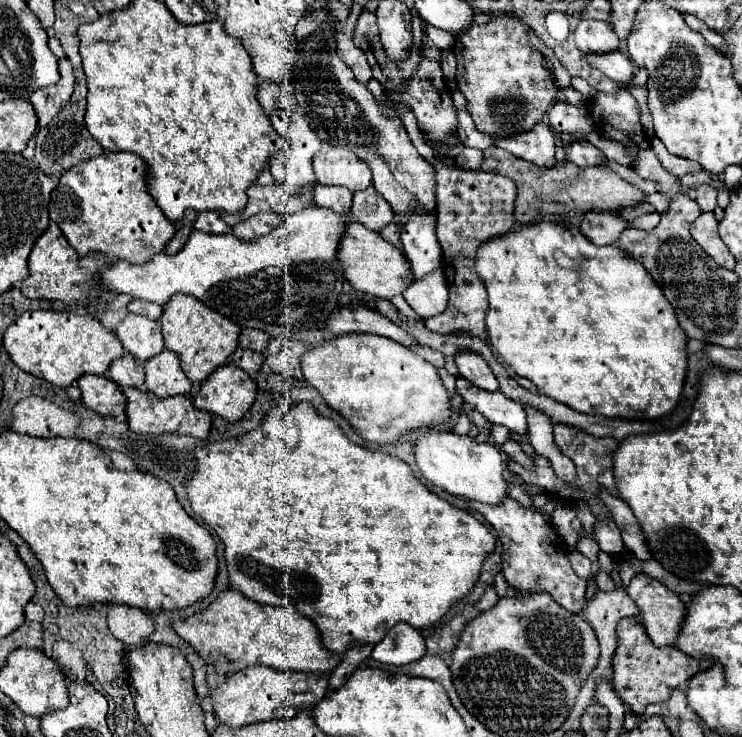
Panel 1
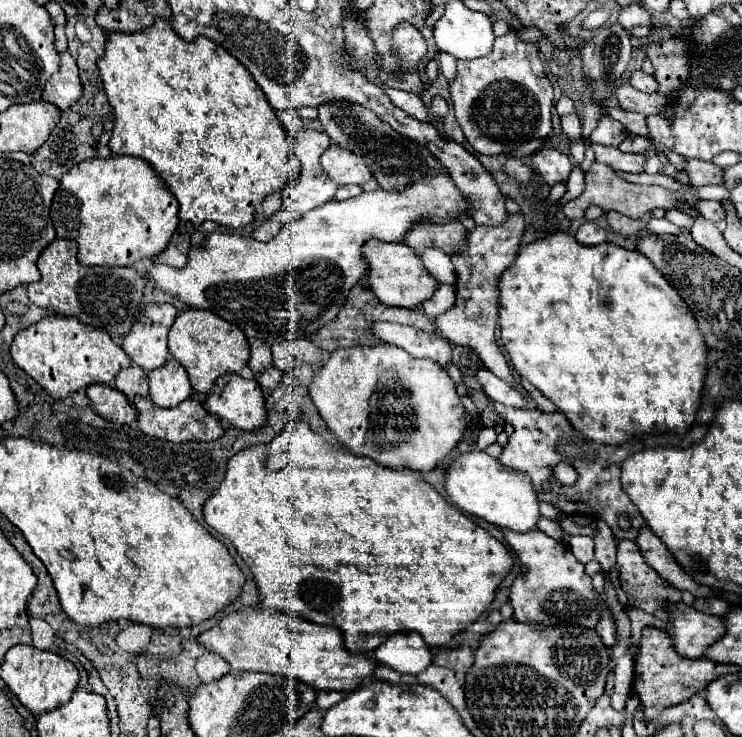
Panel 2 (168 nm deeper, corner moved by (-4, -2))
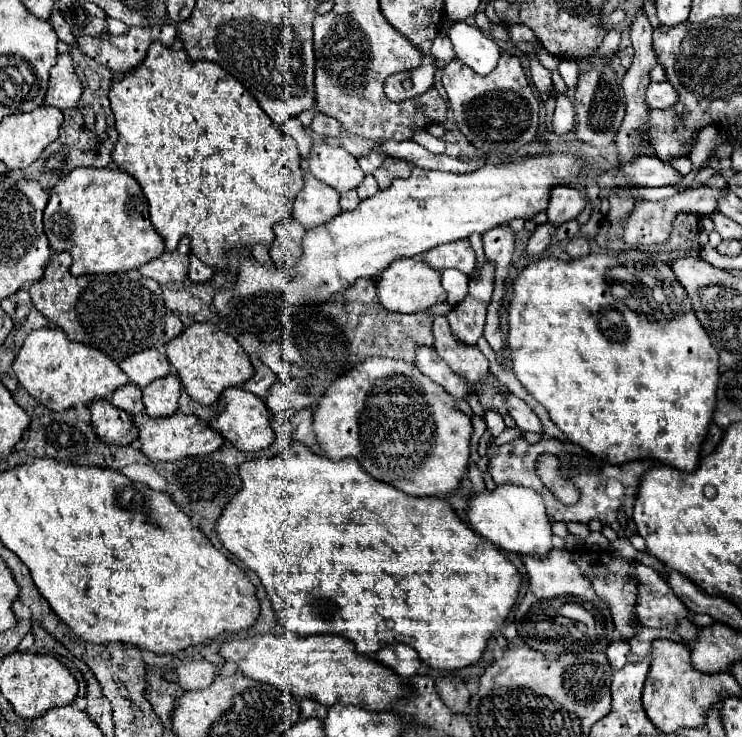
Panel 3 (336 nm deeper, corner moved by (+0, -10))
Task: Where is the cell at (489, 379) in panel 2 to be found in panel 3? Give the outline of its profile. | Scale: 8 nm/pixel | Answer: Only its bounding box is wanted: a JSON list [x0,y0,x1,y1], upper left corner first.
[504,395,544,435]

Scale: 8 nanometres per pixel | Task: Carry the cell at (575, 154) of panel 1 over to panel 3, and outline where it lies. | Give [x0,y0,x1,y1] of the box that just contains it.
[622,157,682,187]

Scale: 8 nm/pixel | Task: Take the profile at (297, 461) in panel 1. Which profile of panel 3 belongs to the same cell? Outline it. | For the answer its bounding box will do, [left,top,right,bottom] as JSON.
[216,443,522,671]

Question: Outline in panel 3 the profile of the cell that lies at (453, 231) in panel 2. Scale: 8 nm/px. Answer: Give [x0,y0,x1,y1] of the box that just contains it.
[424,239,476,275]

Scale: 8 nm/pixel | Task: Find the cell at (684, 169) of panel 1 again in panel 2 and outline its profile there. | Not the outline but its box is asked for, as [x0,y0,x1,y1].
[684,159,722,187]

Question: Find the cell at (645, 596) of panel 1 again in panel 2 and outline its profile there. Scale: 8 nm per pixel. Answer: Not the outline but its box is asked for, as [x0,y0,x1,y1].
[666,603,724,659]

